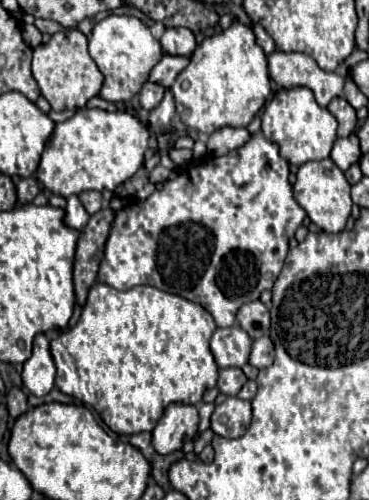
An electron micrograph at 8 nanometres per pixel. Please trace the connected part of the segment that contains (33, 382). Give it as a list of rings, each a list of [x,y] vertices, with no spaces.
[[[37,335],[33,341],[33,355],[23,363],[23,385],[37,397],[47,395],[55,385],[57,367],[51,357],[47,335]]]

